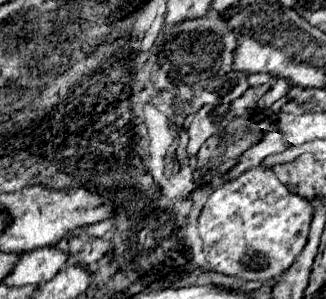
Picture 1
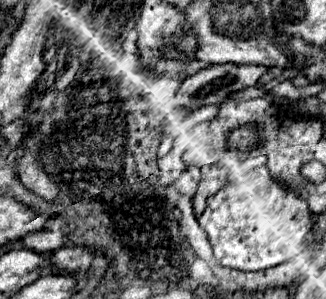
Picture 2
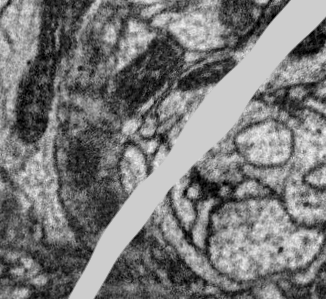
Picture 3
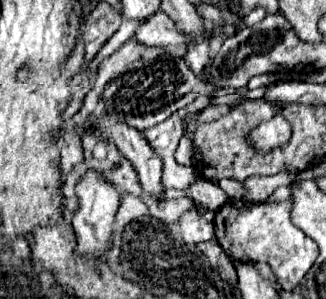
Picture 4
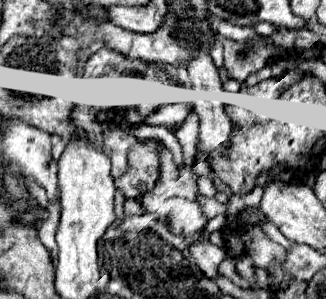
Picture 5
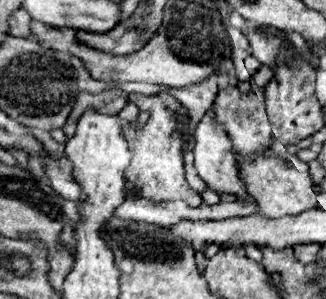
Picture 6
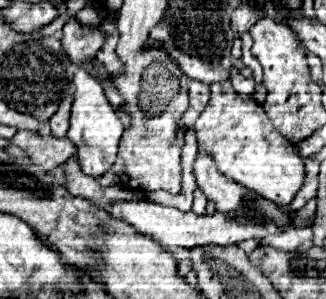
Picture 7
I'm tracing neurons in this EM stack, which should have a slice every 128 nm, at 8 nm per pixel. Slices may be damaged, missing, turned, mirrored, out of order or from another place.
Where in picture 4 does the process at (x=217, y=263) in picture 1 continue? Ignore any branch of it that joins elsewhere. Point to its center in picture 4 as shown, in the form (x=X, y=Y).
(x=250, y=232)

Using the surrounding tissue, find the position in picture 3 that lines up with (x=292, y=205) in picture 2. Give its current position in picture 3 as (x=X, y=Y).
(x=301, y=218)

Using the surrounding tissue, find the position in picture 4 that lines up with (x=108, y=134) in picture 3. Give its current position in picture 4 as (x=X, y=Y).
(x=124, y=136)

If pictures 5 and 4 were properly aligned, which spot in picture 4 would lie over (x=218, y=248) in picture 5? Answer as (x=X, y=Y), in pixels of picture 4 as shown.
(x=225, y=238)

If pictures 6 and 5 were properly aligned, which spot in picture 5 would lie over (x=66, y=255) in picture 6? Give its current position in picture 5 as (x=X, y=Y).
(x=56, y=262)

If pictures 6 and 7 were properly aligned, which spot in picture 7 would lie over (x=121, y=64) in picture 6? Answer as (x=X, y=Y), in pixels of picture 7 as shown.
(x=117, y=54)

